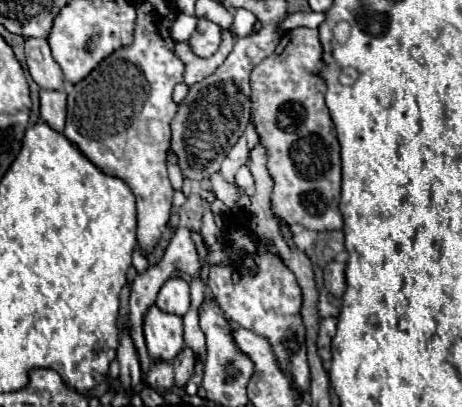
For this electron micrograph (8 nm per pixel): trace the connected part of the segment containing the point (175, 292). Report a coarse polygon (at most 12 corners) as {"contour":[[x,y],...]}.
{"contour":[[170,278],[158,292],[162,312],[184,316],[190,308],[190,286]]}

